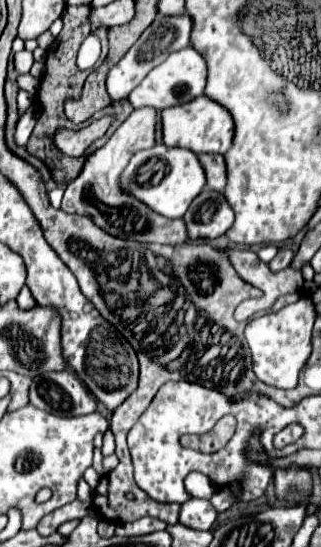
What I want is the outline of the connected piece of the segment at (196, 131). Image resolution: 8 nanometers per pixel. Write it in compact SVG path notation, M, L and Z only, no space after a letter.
M207 95L191 99L189 103L181 103L181 105L163 109L161 119L163 119L163 143L169 147L185 147L197 155L199 153L225 155L227 149L231 147L233 133L235 133L233 117L221 103L215 103Z

